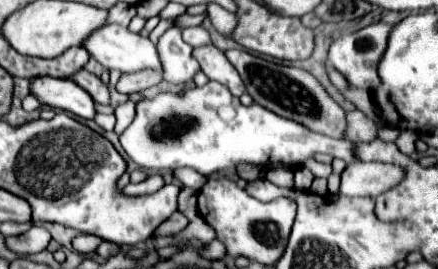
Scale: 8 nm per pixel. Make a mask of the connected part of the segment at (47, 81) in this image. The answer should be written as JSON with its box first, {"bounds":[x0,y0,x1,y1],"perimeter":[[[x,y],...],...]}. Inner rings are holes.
{"bounds":[31,77,97,119],"perimeter":[[[39,77],[31,83],[31,93],[37,95],[43,105],[65,109],[83,119],[95,119],[97,115],[93,97],[71,79]]]}

